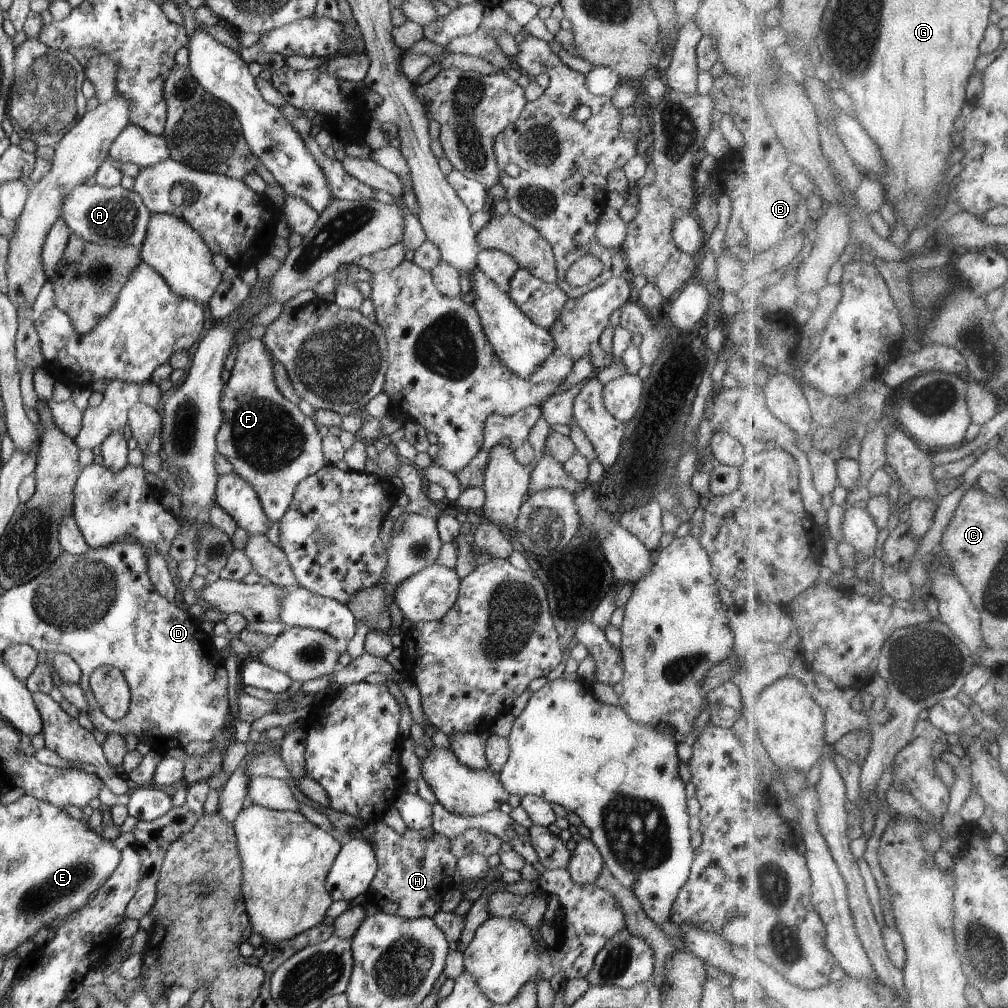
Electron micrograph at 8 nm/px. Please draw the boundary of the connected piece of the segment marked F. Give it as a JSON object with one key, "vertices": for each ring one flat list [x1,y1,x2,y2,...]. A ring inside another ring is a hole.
{"vertices":[[250,336,244,339,237,348,230,374,220,398,224,422,216,436,217,451,232,464,234,473,252,486,260,499,264,514,274,524,288,512,298,483,326,465,322,452,323,437,318,433,315,420,303,414,296,404,280,394,274,376,274,359,262,339]]}

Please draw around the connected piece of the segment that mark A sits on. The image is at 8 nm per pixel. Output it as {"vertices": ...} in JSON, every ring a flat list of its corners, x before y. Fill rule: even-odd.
{"vertices":[[88,182,72,188,72,192,64,198,60,208,60,218,70,228,72,235,108,248,140,248,146,236,148,222,152,218,150,214,136,191,126,190,122,185,104,188,98,184,90,185]]}

